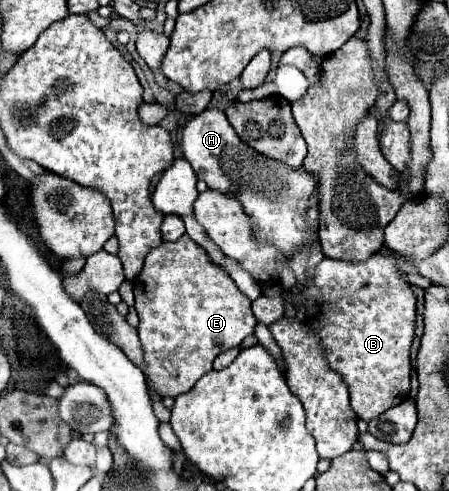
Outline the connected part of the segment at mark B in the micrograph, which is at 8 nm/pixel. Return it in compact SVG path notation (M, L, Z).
M383 248L377 254L373 254L371 258L367 258L365 262L345 262L345 260L331 260L331 258L321 260L317 264L317 270L313 272L311 280L307 280L307 284L297 294L291 294L291 304L293 306L301 306L305 310L305 324L321 338L321 348L325 352L329 368L343 376L345 384L349 386L351 408L357 412L357 416L361 420L369 422L371 418L377 418L385 410L389 410L389 408L393 408L399 402L409 398L409 390L411 390L411 346L413 346L413 338L415 338L415 310L417 310L415 306L417 306L417 298L415 298L415 294L411 290L411 284L405 280L405 274L399 270L399 258L393 252L385 252L385 248Z

